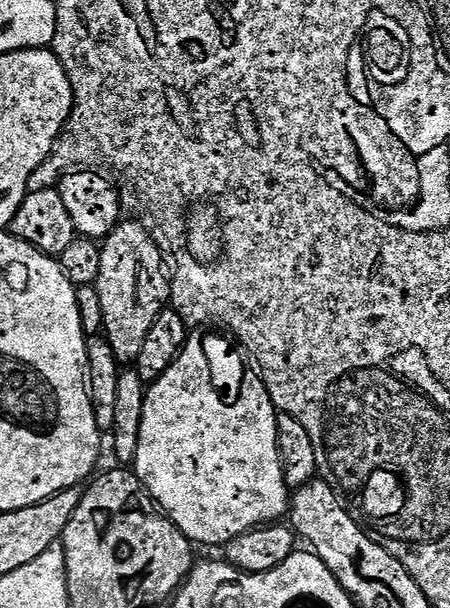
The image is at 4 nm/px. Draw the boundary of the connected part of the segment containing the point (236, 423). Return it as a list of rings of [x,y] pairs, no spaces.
[[[219,330],[192,331],[184,342],[179,357],[171,363],[169,370],[165,370],[165,374],[161,374],[161,378],[157,378],[149,385],[146,393],[145,406],[141,414],[141,438],[137,442],[133,471],[163,515],[186,534],[192,545],[216,544],[216,546],[222,546],[241,534],[252,532],[254,528],[282,521],[288,515],[289,489],[283,477],[281,454],[277,446],[277,409],[275,403],[269,398],[262,376],[253,367],[252,361],[240,351],[236,341],[230,335]]]

